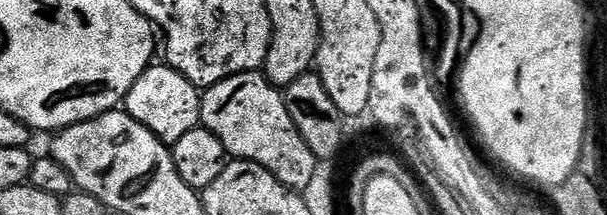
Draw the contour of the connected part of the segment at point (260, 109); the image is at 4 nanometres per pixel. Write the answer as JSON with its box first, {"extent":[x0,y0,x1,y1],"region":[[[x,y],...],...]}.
{"extent":[200,71,317,193],"region":[[[260,71],[238,73],[207,88],[200,100],[200,121],[207,131],[214,133],[214,137],[222,141],[225,152],[233,160],[262,165],[279,183],[294,192],[301,193],[306,189],[310,177],[314,174],[317,157],[306,145],[302,133],[298,133],[294,121],[290,121],[290,113],[284,104],[283,94],[272,85],[264,73]]]}

